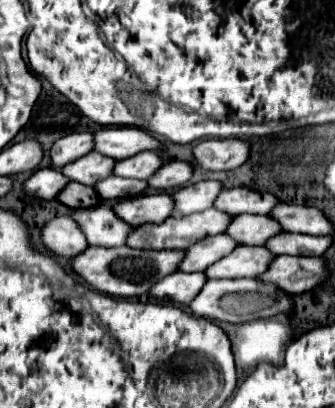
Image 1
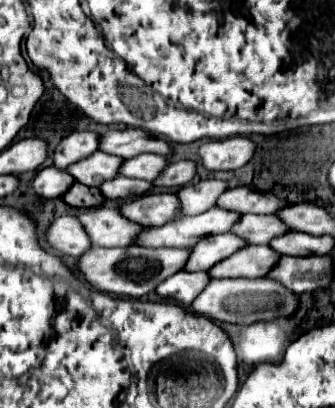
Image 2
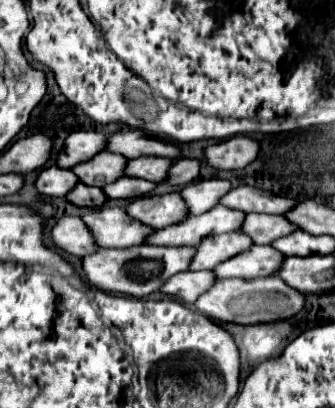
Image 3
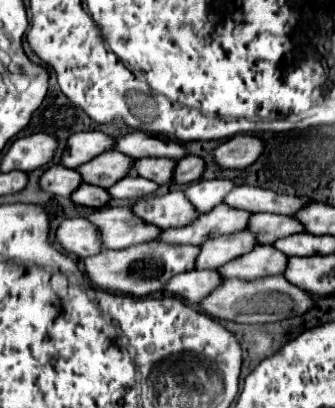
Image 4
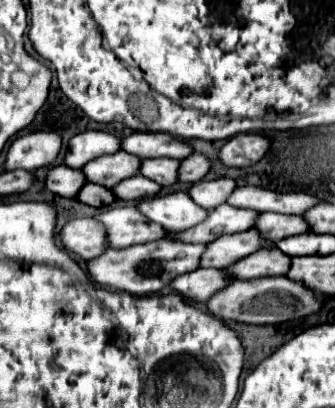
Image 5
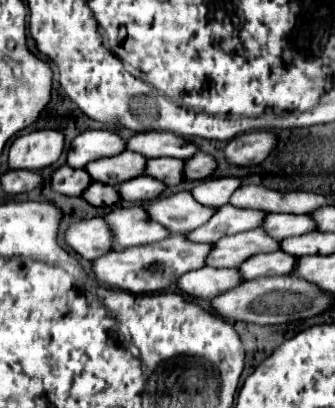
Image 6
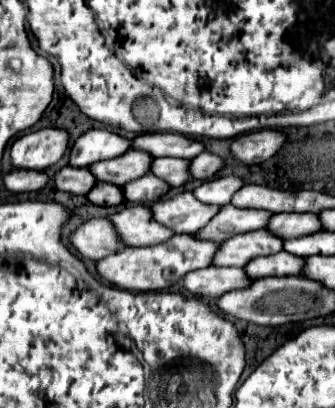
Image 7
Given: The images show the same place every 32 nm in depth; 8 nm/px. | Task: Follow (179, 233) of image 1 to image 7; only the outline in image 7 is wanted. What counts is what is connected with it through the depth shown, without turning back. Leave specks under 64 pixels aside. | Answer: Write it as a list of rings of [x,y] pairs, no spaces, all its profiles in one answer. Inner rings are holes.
[[[226,204],[226,206],[220,208],[220,212],[204,228],[200,228],[192,236],[198,238],[198,240],[212,240],[212,242],[226,240],[228,236],[236,236],[240,232],[264,228],[270,214],[272,212],[240,210],[240,208],[232,206],[232,204]]]

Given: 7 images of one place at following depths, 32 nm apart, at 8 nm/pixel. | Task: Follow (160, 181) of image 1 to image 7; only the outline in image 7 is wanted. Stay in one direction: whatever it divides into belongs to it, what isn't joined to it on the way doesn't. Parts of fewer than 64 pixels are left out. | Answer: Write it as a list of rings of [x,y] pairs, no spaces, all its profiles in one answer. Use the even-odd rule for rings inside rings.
[[[200,152],[196,158],[190,160],[190,176],[196,180],[208,180],[212,178],[218,170],[222,168],[222,158],[210,154],[210,152]]]

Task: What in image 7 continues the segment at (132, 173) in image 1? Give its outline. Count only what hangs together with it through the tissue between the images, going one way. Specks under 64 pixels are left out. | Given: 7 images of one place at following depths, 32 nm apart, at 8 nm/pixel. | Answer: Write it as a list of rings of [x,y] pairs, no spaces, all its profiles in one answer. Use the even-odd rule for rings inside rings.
[[[154,158],[150,164],[150,172],[170,186],[182,186],[190,180],[188,162],[180,158]]]

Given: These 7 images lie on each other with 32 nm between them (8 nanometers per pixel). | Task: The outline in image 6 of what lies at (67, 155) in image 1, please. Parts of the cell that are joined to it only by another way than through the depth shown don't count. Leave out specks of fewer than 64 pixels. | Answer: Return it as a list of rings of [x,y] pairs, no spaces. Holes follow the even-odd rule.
[[[86,130],[78,134],[68,150],[68,166],[70,168],[84,168],[88,162],[116,156],[124,150],[124,140],[108,130]]]

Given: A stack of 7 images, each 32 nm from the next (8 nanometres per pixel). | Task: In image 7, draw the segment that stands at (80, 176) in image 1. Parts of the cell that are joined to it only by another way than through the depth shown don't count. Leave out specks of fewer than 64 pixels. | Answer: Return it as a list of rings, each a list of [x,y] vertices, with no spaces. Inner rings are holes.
[[[128,150],[118,158],[110,158],[110,160],[100,160],[88,166],[88,170],[94,174],[96,180],[100,182],[108,182],[108,184],[116,184],[116,186],[124,186],[130,180],[136,180],[144,174],[148,174],[148,164],[152,162],[152,156],[148,156],[146,152],[136,152],[136,150]]]

